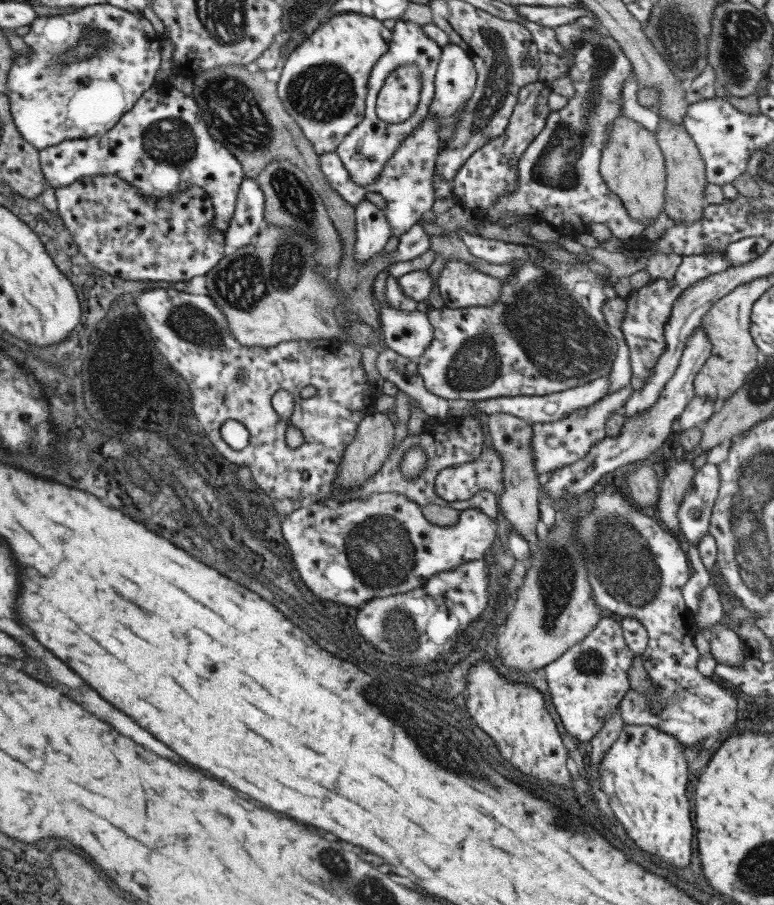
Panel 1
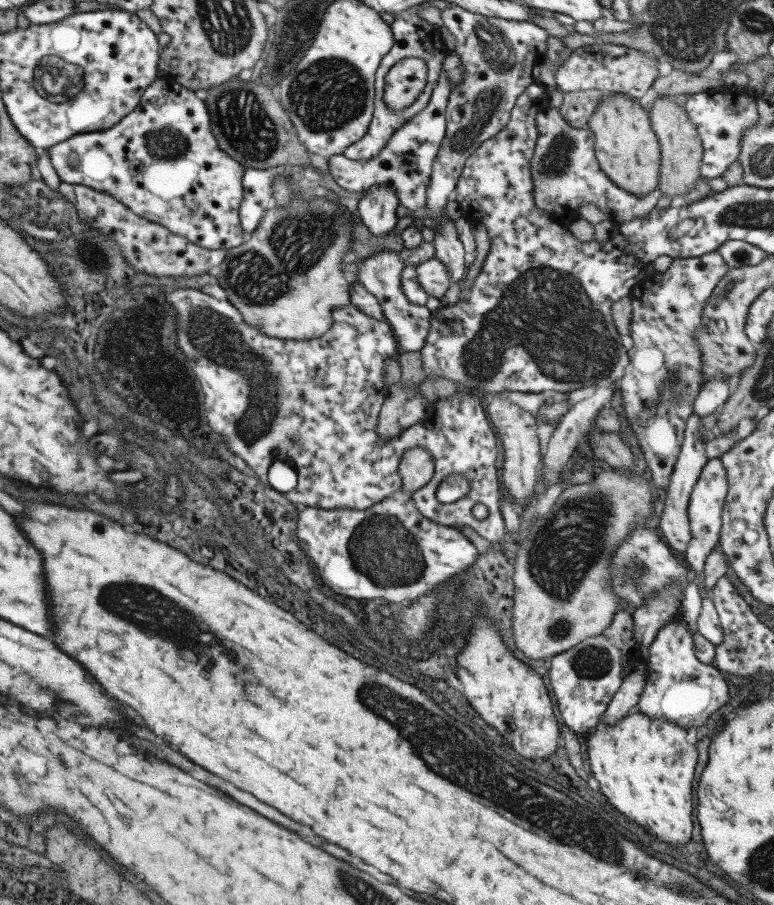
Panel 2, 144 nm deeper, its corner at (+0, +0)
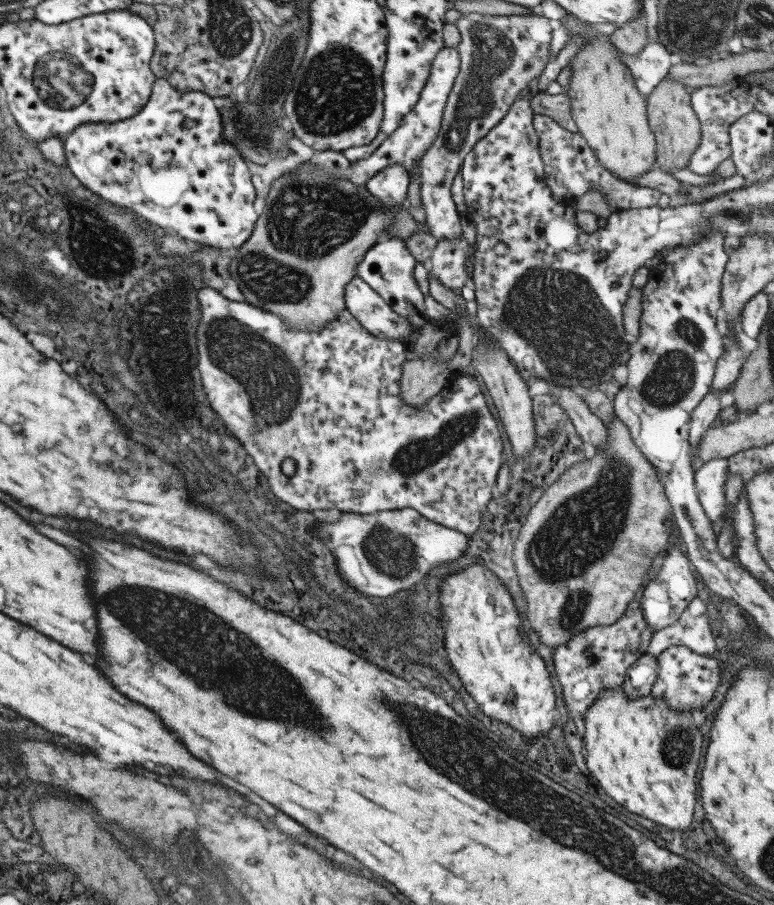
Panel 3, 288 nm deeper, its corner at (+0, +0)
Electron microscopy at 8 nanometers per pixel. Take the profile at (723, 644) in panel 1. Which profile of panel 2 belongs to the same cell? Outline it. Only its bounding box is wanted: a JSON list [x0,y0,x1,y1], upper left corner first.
[685,458,727,646]

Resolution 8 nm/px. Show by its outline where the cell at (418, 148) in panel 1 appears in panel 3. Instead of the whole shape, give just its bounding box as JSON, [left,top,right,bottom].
[349,46,459,188]

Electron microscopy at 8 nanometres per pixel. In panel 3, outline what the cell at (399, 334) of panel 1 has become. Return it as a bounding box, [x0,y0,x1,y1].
[355,240,433,340]

